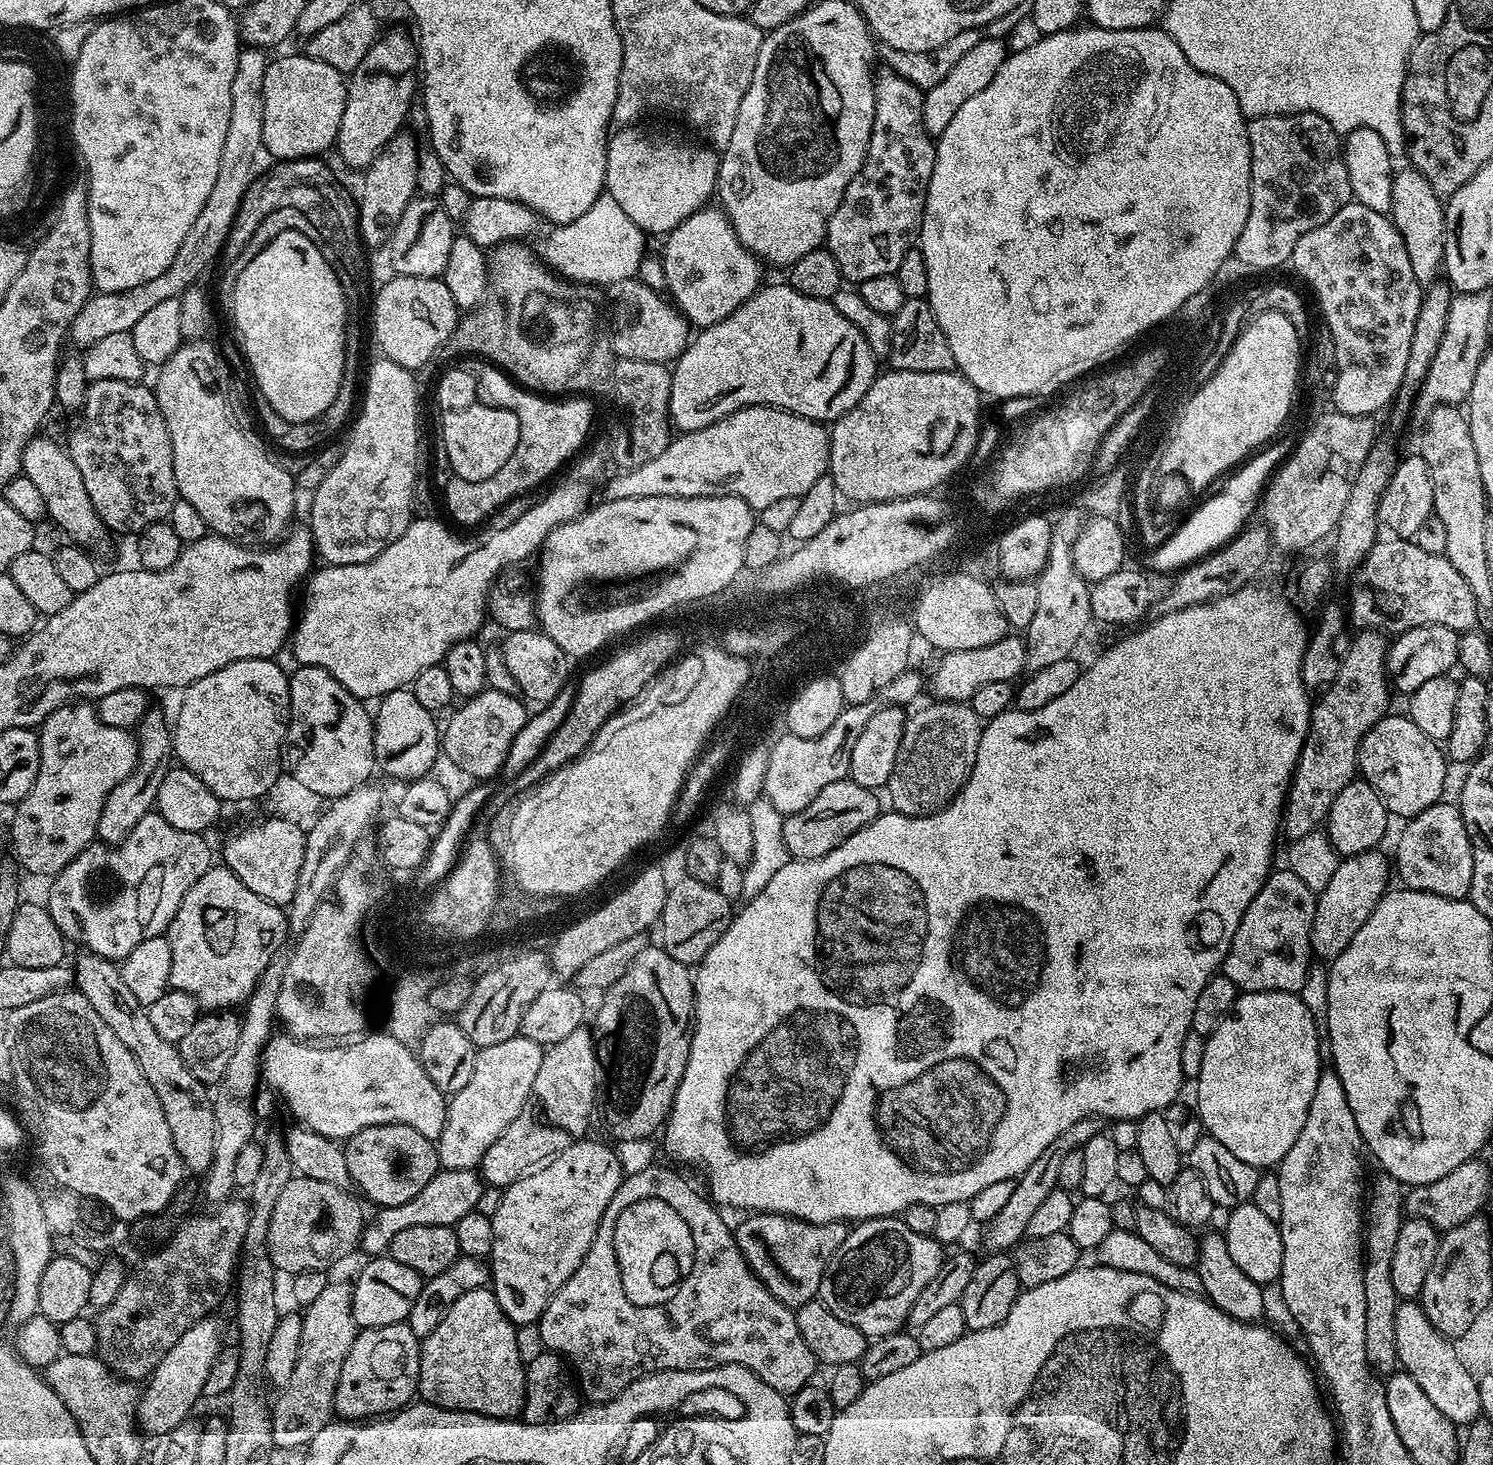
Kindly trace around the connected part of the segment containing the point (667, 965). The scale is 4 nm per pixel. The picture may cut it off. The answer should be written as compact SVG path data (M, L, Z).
M649 946L626 966L626 974L622 974L614 986L604 989L599 1000L594 1027L596 1063L602 1073L602 1087L596 1097L598 1120L616 1142L655 1137L655 1132L657 1135L668 1119L672 1099L686 1070L688 1041L696 1010L693 973L689 965L670 958L662 946Z

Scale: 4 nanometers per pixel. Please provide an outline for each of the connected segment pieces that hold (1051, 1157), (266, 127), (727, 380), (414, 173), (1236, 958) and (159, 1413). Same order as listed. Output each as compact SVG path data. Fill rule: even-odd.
M1096 1118L1074 1122L1074 1126L1070 1126L1070 1130L1058 1134L1058 1138L1054 1138L1054 1142L1050 1142L1050 1146L1046 1150L1042 1150L1042 1154L1038 1154L1038 1158L1034 1158L1034 1163L1016 1180L1014 1194L1010 1194L1006 1206L1002 1206L1001 1212L994 1214L994 1218L990 1218L990 1222L983 1225L985 1248L983 1251L985 1253L1007 1253L1025 1239L1030 1226L1030 1218L1038 1210L1038 1206L1042 1206L1042 1202L1046 1202L1047 1196L1057 1188L1058 1168L1062 1166L1062 1158L1066 1158L1066 1154L1083 1148L1085 1142L1090 1138L1101 1135L1102 1128L1100 1127L1102 1127L1101 1121Z
M307 54L300 56L280 56L269 59L266 70L266 82L262 82L262 98L264 99L264 117L262 118L262 138L266 150L277 161L301 160L307 156L319 157L333 147L338 134L338 122L342 122L342 110L346 110L346 94L348 85L345 73L334 70L334 66L326 66L326 62L318 62Z
M781 282L781 284L772 284L769 286L761 287L759 292L756 292L753 296L749 297L744 304L737 307L733 313L726 318L722 318L721 321L718 321L717 324L710 325L708 327L701 327L699 331L697 331L695 335L691 337L688 341L688 347L685 348L684 353L678 356L674 362L673 368L671 369L672 378L671 378L671 394L670 394L670 406L668 407L668 418L669 421L675 429L677 433L683 434L686 432L693 432L694 430L702 430L704 427L702 426L702 422L706 422L706 420L710 421L710 414L704 414L702 410L704 410L704 396L776 396L776 402L778 402L778 398L784 398L784 402L830 402L830 406L834 406L832 410L832 414L834 414L834 420L838 419L842 414L846 414L849 410L854 407L857 402L862 398L862 394L866 394L866 390L870 390L870 386L876 380L878 375L878 367L876 368L876 364L878 364L878 357L870 350L870 346L866 342L866 338L862 338L862 334L858 334L858 326L854 326L854 322L846 322L846 318L842 318L842 314L838 314L838 310L834 310L834 306L832 305L831 300L819 300L818 298L810 298L806 294L802 294L798 290L794 290L791 284L787 282ZM684 396L690 396L690 406L684 406Z
M401 130L382 146L380 153L363 169L364 185L360 188L360 196L358 192L360 239L369 249L383 249L387 245L394 226L398 226L398 218L402 218L402 210L417 195L421 151L421 145L416 145L415 138L408 130Z
M1287 870L1273 871L1254 902L1246 906L1238 934L1222 965L1222 975L1230 978L1240 992L1295 992L1302 990L1313 959L1310 930L1314 922L1317 893L1305 886L1298 874Z
M205 1318L198 1321L174 1346L162 1362L154 1369L143 1385L140 1394L140 1405L136 1407L136 1419L141 1433L161 1436L166 1434L174 1426L178 1426L183 1420L193 1415L192 1407L196 1399L204 1396L206 1378L214 1366L216 1356L220 1353L222 1341L220 1341L220 1328L215 1324L215 1319Z

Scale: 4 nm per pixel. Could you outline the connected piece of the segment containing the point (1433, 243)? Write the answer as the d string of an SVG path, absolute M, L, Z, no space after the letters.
M1411 166L1397 171L1393 175L1394 198L1390 219L1392 225L1402 234L1402 242L1406 242L1406 254L1410 254L1410 266L1414 270L1414 278L1422 286L1435 284L1441 279L1444 267L1444 210L1445 201L1426 182L1426 178Z

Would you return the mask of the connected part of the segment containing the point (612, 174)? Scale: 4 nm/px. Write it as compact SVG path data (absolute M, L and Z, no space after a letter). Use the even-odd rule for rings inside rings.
M624 126L616 131L611 133L606 150L604 186L607 195L622 206L626 218L646 234L669 234L717 195L720 156L711 147L699 148L668 136L644 136L640 126Z

